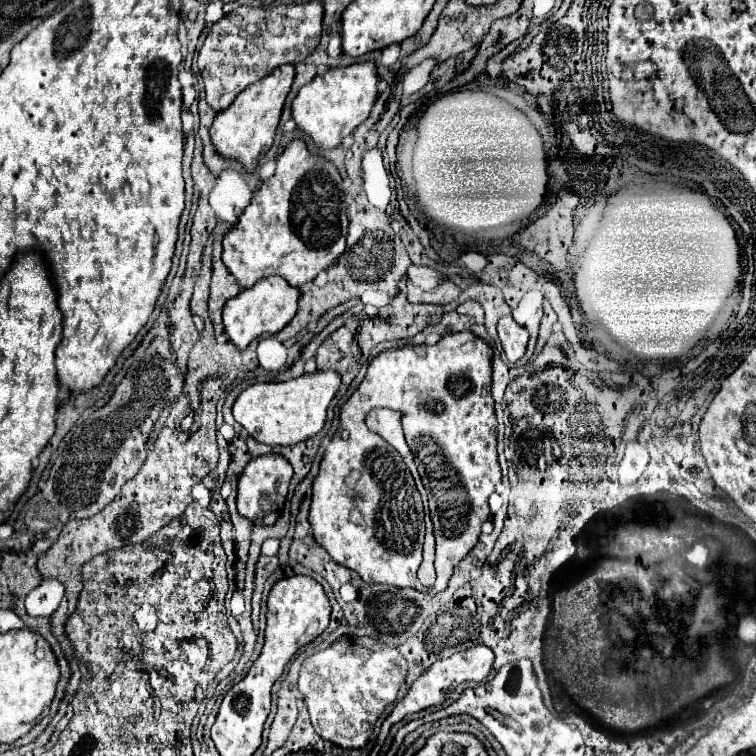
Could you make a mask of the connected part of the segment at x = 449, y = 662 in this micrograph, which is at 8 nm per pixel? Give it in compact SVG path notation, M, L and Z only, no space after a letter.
M476 645L476 647L470 647L468 651L462 651L462 653L454 653L452 657L448 659L442 659L442 661L436 661L428 671L424 671L414 683L412 687L408 689L408 693L404 695L402 701L396 703L394 711L382 721L382 731L380 731L380 737L384 739L390 731L390 727L398 721L402 721L406 715L410 713L418 713L418 711L424 711L428 707L434 707L434 705L442 705L450 693L464 681L484 681L492 669L492 663L494 663L494 651L486 645Z

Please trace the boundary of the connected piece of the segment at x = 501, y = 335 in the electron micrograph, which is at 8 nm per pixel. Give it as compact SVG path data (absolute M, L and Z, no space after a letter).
M504 315L498 319L498 339L502 343L502 349L506 353L506 359L510 363L518 363L520 357L526 351L526 343L528 343L528 329L518 325L512 315Z

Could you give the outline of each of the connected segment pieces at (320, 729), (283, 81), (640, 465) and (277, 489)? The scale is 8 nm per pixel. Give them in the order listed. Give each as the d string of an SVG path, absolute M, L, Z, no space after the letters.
M342 637L334 641L328 649L310 655L302 663L298 687L304 693L304 701L310 711L310 719L316 733L342 749L360 749L368 743L372 729L376 721L382 717L384 709L396 701L396 693L404 683L406 673L408 673L406 659L400 655L396 647L388 647L382 641L370 637Z
M278 67L278 71L272 71L266 79L246 87L242 95L238 95L238 99L234 99L234 103L226 111L220 111L210 127L210 139L216 153L224 159L240 163L248 173L252 173L258 167L258 159L272 147L284 99L290 91L292 81L294 67Z
M636 441L628 443L626 453L620 461L620 469L618 469L620 483L634 483L640 477L638 471L646 469L646 463L648 463L648 451Z
M268 453L268 455L260 455L260 457L252 459L244 467L240 477L238 477L238 495L236 495L236 509L238 509L238 513L242 517L250 519L252 523L274 525L276 519L280 517L282 507L284 507L290 479L292 479L292 467L282 455Z

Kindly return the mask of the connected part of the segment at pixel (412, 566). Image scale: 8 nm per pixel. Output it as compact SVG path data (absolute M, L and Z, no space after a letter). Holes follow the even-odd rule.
M470 331L444 335L434 345L406 345L400 349L382 351L376 355L362 379L360 387L342 405L340 427L334 433L312 487L310 527L314 539L330 553L330 557L356 571L366 583L388 583L396 587L412 587L424 593L438 593L446 589L452 569L472 551L480 537L480 525L488 519L488 497L494 493L496 483L502 479L496 453L496 415L490 395L492 383L492 349L490 345ZM388 407L402 413L406 429L406 443L414 455L414 463L430 497L430 513L436 533L436 559L438 579L434 587L424 587L416 579L422 561L422 531L420 531L420 493L414 485L412 473L398 459L398 453L376 433L368 431L364 417L376 409Z

